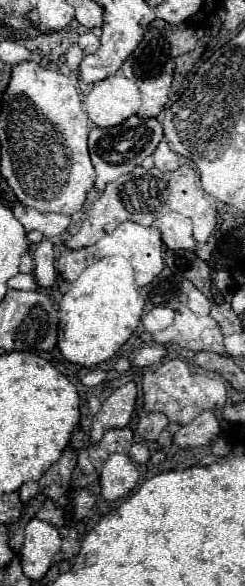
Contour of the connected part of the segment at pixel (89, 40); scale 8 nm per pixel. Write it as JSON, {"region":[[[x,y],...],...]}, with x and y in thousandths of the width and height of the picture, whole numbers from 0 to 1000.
{"region":[[[355,53],[347,60],[331,60],[331,63],[322,63],[314,77],[331,80],[331,87],[339,87],[347,94],[363,94],[363,90],[388,90],[388,87],[404,84],[404,67],[396,67],[371,53]]]}

